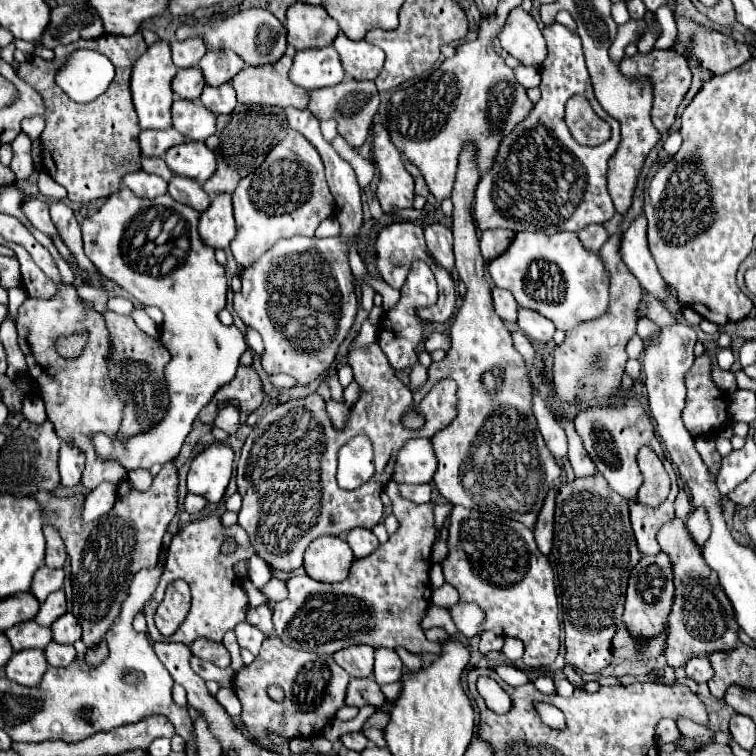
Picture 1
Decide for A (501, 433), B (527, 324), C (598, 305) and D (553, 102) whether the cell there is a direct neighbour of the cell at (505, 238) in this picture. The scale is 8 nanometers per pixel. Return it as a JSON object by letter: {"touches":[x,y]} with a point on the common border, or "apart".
{"A":{"touches":[479,249]},"B":"apart","C":{"touches":[503,250]},"D":{"touches":[499,227]}}

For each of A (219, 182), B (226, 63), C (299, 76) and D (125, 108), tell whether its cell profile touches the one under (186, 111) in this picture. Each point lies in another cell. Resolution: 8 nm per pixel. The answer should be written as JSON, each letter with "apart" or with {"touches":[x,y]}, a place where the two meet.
{"A":{"touches":[215,129]},"B":"apart","C":"apart","D":"apart"}

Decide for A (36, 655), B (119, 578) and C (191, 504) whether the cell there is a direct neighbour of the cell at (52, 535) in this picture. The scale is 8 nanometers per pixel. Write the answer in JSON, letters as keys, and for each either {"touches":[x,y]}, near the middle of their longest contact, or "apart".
{"A":"apart","B":{"touches":[60,536]},"C":"apart"}

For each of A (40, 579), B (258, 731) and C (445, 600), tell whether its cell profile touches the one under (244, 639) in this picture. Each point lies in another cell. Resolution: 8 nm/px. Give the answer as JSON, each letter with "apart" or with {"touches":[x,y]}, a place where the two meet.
{"A":"apart","B":{"touches":[260,647]},"C":"apart"}

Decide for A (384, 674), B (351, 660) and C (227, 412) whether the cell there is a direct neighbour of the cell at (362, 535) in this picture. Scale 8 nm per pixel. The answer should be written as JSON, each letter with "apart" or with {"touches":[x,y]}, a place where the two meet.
{"A":"apart","B":"apart","C":"apart"}

